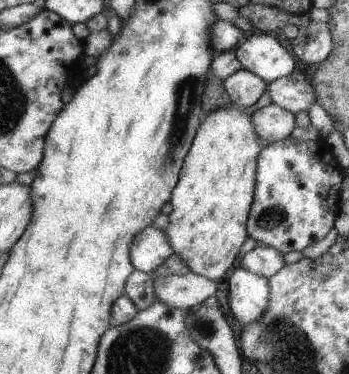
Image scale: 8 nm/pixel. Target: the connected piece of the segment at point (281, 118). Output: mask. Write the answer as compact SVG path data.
M271 103L250 114L250 126L258 140L272 143L290 135L295 127L294 114Z

